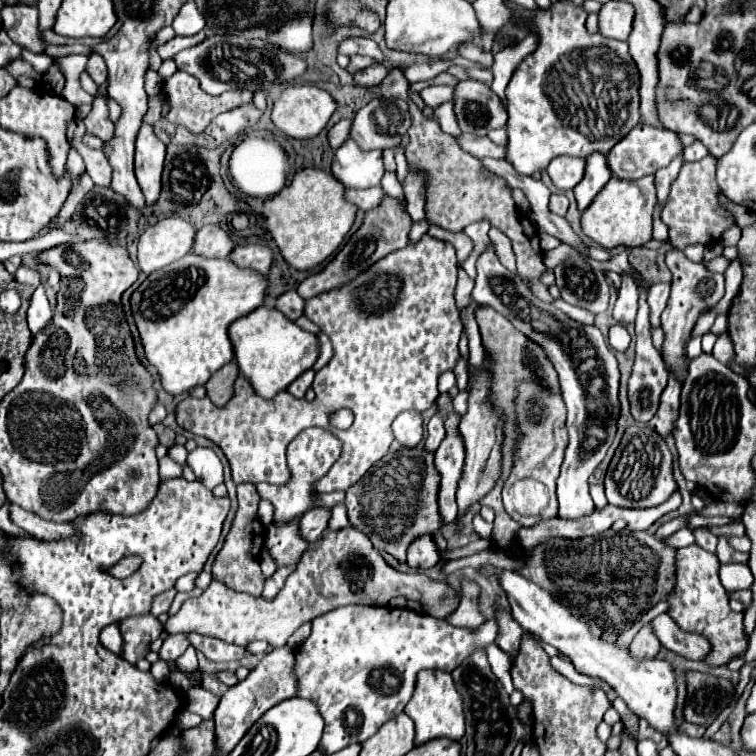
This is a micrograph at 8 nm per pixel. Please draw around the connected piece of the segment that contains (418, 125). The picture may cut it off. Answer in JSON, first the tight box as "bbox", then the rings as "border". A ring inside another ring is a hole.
{"bbox":[379,69,552,303],"border":[[[394,69],[380,83],[379,88],[390,92],[395,98],[410,103],[412,125],[408,131],[410,141],[406,145],[406,161],[414,169],[424,169],[430,173],[428,193],[426,193],[426,217],[430,219],[430,223],[442,225],[444,229],[450,229],[450,231],[462,231],[468,223],[488,217],[494,227],[500,227],[512,239],[512,247],[514,247],[514,255],[518,263],[518,275],[532,279],[534,281],[532,293],[538,299],[550,303],[552,297],[548,293],[548,287],[538,283],[538,275],[546,271],[542,263],[542,249],[538,247],[538,231],[532,225],[532,221],[518,211],[516,203],[512,201],[508,183],[498,175],[494,179],[486,179],[480,173],[482,163],[476,157],[464,153],[452,135],[446,135],[434,119],[426,119],[422,111],[409,101],[407,97],[409,86],[403,72],[400,69]]]}

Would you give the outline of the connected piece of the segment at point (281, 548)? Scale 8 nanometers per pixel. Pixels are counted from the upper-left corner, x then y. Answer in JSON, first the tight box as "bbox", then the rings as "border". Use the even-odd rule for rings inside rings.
{"bbox":[266,523,308,567],"border":[[[282,523],[266,527],[266,547],[276,567],[292,567],[302,559],[308,543],[298,535],[298,523]]]}

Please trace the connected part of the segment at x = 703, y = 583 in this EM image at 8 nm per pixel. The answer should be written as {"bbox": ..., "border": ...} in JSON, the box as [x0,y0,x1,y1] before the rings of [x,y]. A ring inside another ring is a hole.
{"bbox":[666,543,748,667],"border":[[[696,543],[676,551],[676,585],[666,595],[668,615],[688,633],[704,635],[710,641],[710,653],[706,655],[708,667],[728,665],[732,659],[742,657],[748,649],[748,635],[744,633],[744,613],[736,613],[728,605],[728,595],[718,579],[720,561],[716,553],[708,553]]]}

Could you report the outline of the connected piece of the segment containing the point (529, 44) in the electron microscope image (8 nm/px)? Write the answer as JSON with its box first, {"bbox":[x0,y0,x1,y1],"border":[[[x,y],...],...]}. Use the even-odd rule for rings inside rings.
{"bbox":[490,33,538,101],"border":[[[532,33],[526,39],[522,39],[520,43],[512,45],[510,49],[502,49],[494,55],[494,67],[492,67],[494,83],[490,87],[502,101],[504,101],[504,89],[506,89],[512,73],[516,71],[518,63],[522,63],[520,59],[524,59],[528,53],[536,51],[536,47],[538,47],[538,37]]]}

